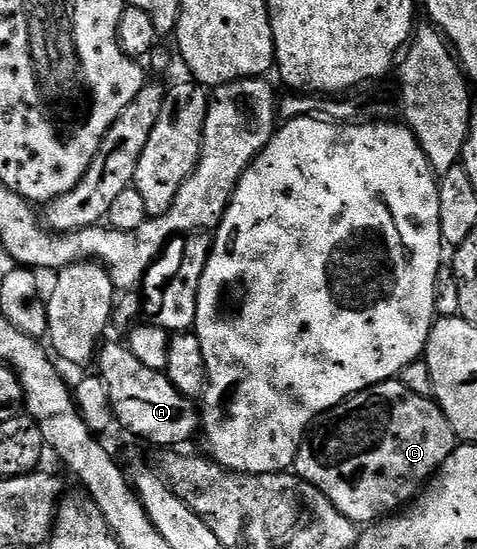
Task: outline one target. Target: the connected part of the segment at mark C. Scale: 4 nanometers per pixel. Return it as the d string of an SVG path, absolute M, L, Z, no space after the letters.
M392 380L390 382L379 382L376 386L370 386L368 390L351 394L344 402L337 404L332 410L327 410L325 413L320 414L307 427L307 433L304 434L299 445L299 451L295 457L293 470L300 478L317 487L334 504L337 512L341 512L349 521L356 524L374 524L404 509L422 491L424 485L439 473L441 464L445 464L445 460L449 460L449 456L454 452L456 445L457 439L453 428L449 424L445 412L439 407L439 403L435 401L434 397L413 392L409 388L405 388L403 382Z

